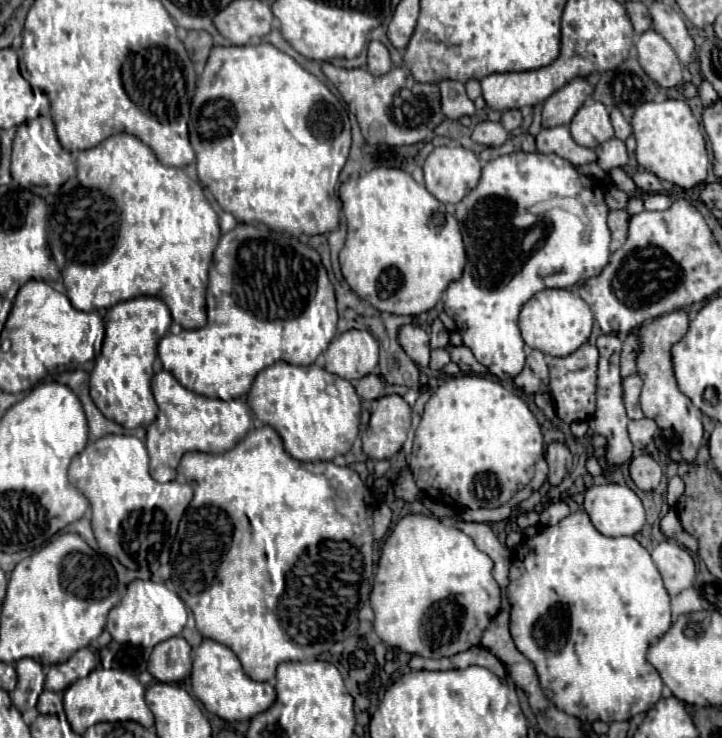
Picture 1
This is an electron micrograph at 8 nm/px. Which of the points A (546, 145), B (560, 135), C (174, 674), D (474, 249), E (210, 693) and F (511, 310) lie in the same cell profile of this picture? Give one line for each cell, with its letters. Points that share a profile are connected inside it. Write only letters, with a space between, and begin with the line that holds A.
A B
C
D F
E

